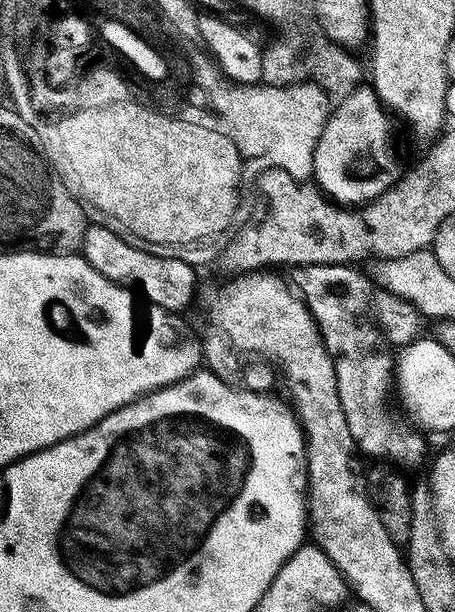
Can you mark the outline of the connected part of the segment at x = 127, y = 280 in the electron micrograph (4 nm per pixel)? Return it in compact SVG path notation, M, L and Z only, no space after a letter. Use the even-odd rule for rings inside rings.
M90 224L86 228L82 256L102 276L106 276L106 280L135 292L143 301L145 298L145 303L161 306L169 312L184 312L180 310L186 309L192 302L197 271L190 264L142 252L100 225Z

